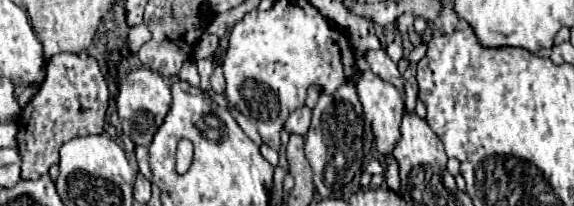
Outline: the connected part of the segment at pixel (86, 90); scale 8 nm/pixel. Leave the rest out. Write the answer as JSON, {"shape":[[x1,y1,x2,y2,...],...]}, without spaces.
{"shape":[[58,53,50,57,46,67,46,79,42,81,38,93,30,99,30,103,22,109,18,119,18,151,22,157,22,179,38,179,46,175,50,165,58,163,58,149,64,141,82,135,98,135,104,131,104,119,108,109,108,85,102,73,100,63,88,53]]}

